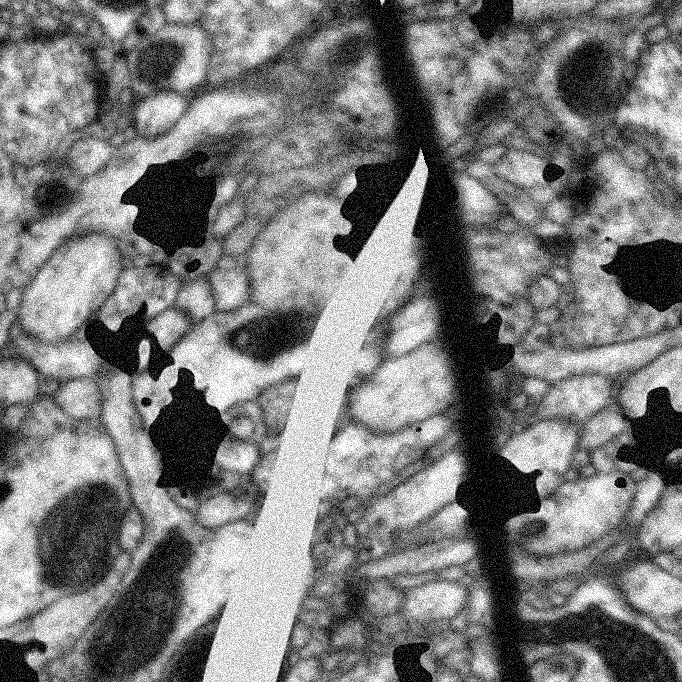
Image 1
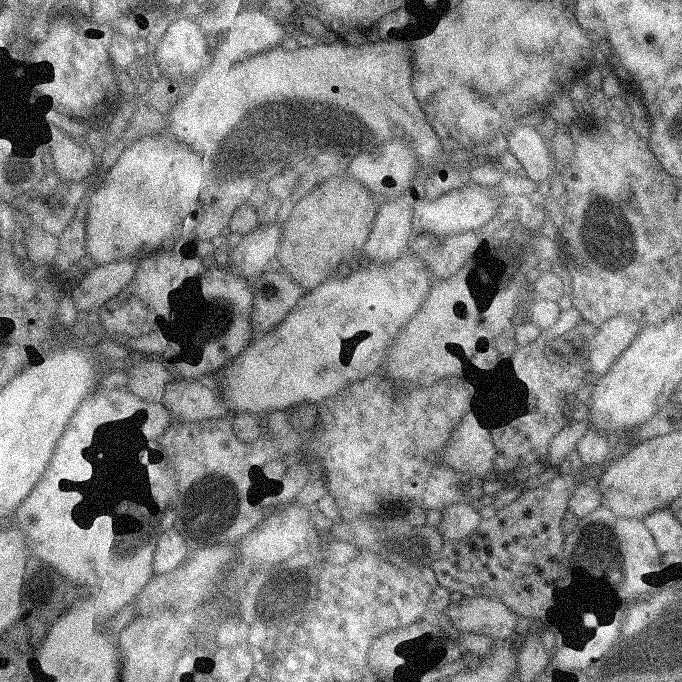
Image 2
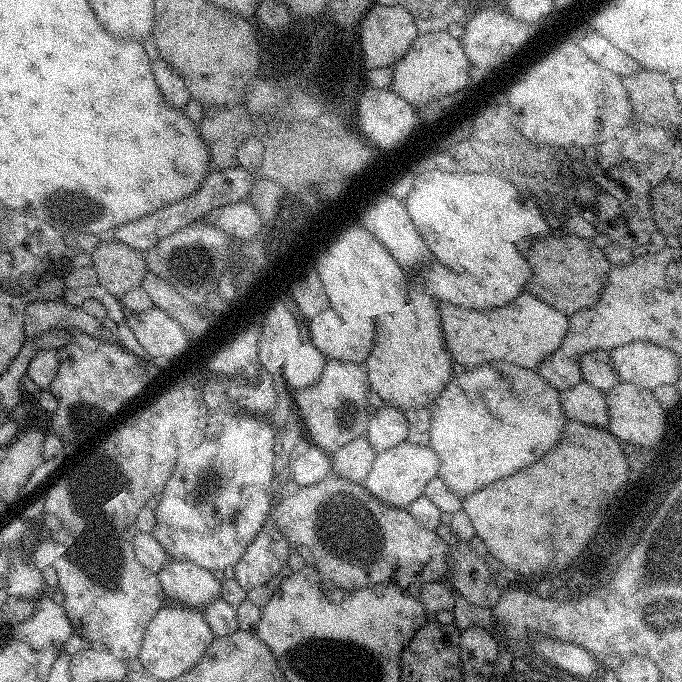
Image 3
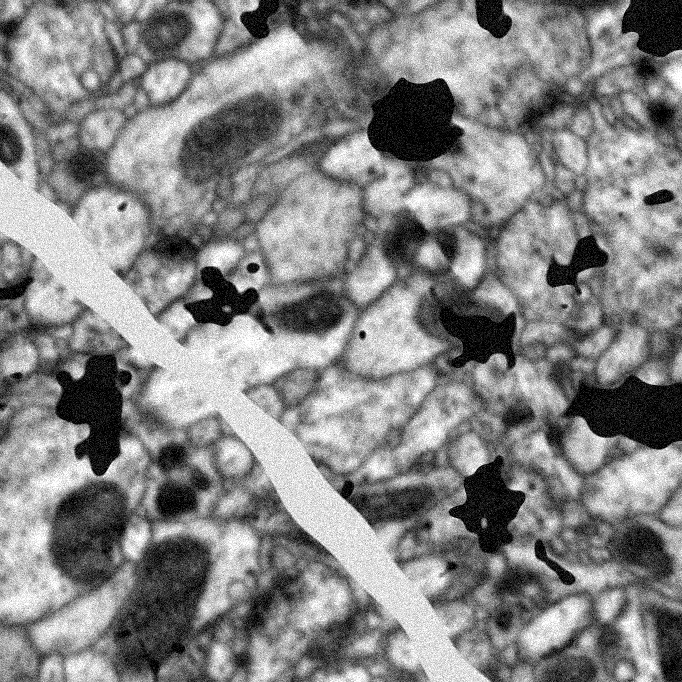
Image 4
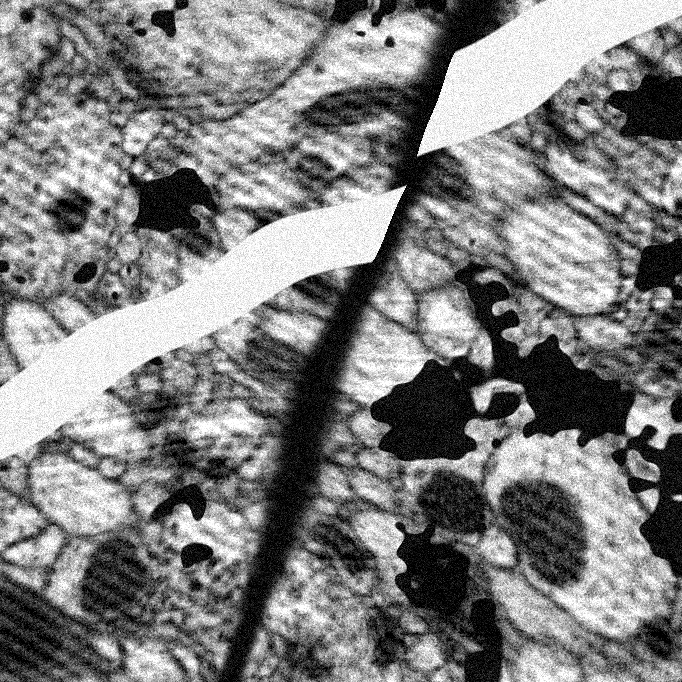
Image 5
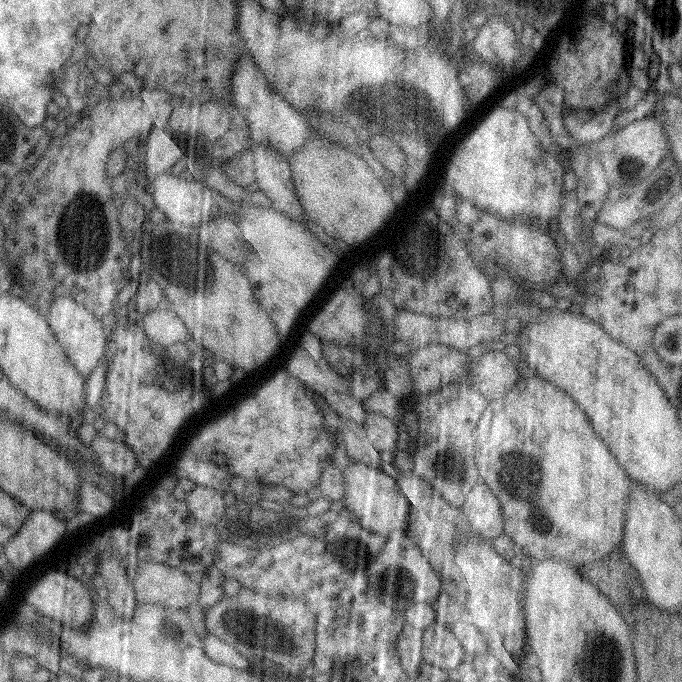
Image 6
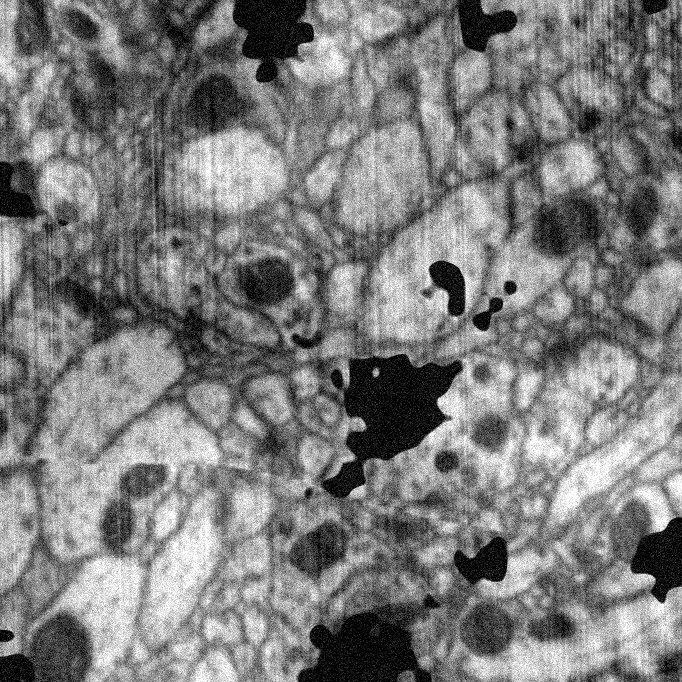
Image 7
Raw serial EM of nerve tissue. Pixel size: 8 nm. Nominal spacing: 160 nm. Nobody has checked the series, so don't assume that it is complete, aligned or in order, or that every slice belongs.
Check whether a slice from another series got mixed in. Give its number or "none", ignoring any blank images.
3

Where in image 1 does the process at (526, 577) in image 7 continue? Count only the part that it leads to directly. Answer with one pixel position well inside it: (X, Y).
(437, 600)

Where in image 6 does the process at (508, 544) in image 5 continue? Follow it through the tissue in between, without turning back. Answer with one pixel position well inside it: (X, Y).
(482, 510)

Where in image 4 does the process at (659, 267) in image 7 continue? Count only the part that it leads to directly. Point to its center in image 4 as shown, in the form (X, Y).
(630, 350)

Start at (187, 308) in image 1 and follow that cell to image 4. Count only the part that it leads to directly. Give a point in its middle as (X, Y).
(214, 261)

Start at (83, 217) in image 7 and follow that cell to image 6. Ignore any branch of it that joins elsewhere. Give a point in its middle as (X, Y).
(627, 157)

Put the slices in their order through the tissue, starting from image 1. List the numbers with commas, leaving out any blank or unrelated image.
1, 4, 5, 2, 6, 7

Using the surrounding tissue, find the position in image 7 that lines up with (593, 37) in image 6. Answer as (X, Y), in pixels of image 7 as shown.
(86, 69)

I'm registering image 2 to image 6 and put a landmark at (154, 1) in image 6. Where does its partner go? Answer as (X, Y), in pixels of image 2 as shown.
(519, 26)

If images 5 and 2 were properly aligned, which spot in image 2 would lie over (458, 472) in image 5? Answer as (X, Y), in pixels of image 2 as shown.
(195, 479)

